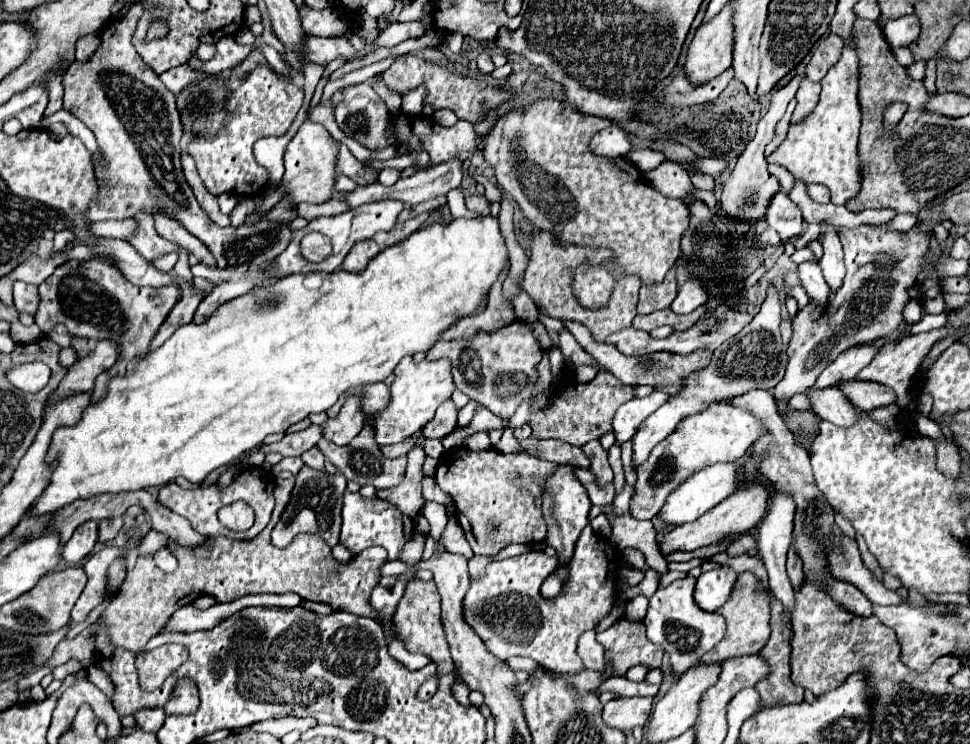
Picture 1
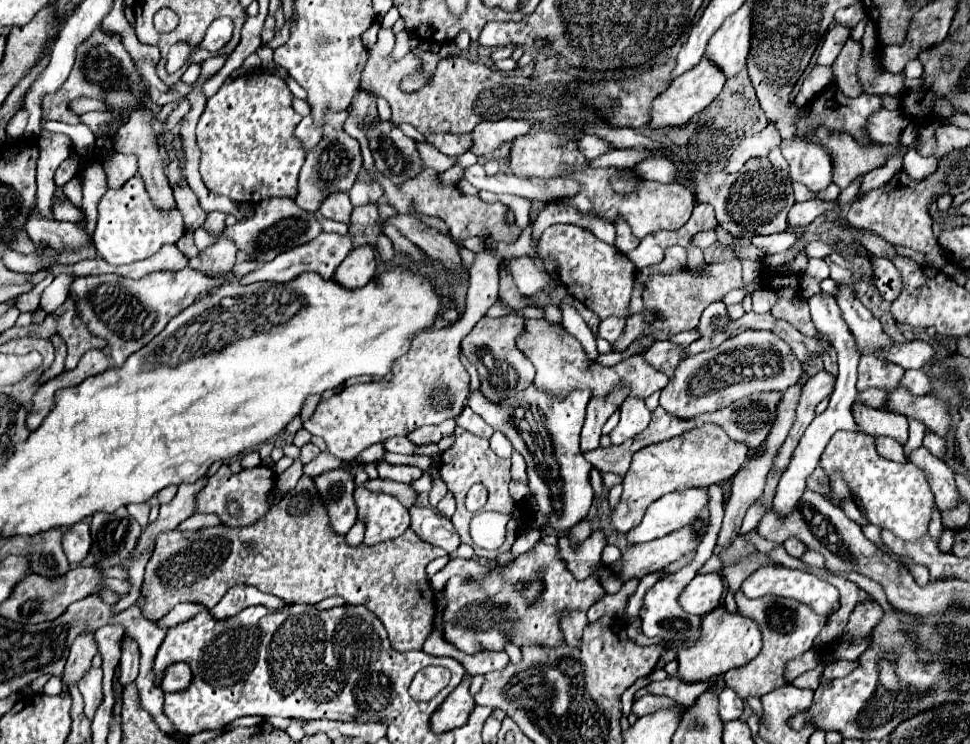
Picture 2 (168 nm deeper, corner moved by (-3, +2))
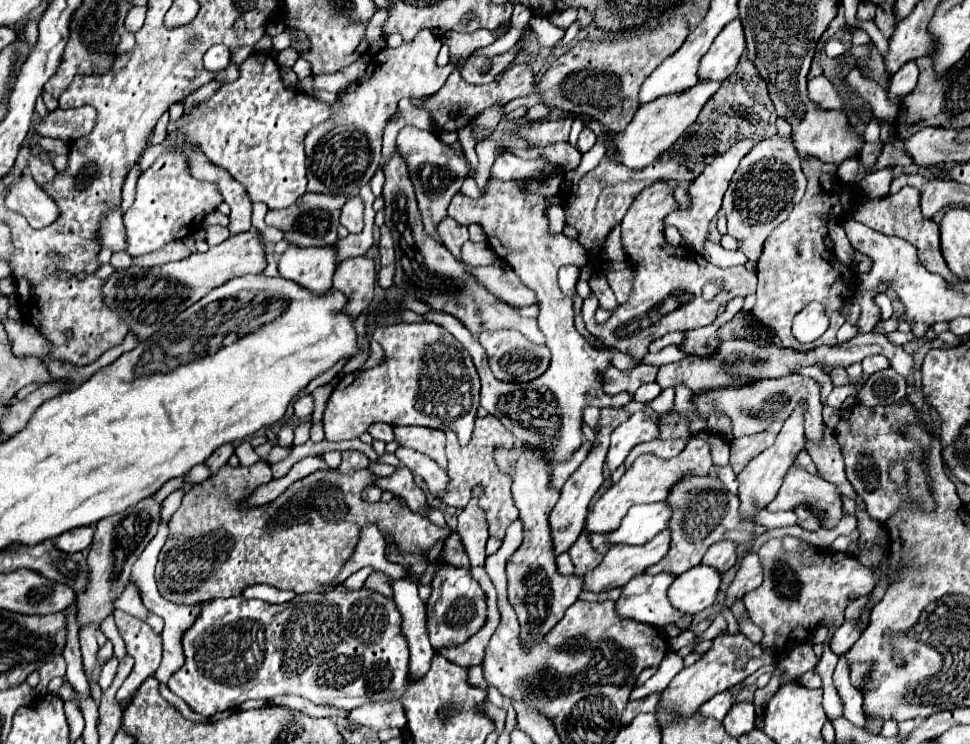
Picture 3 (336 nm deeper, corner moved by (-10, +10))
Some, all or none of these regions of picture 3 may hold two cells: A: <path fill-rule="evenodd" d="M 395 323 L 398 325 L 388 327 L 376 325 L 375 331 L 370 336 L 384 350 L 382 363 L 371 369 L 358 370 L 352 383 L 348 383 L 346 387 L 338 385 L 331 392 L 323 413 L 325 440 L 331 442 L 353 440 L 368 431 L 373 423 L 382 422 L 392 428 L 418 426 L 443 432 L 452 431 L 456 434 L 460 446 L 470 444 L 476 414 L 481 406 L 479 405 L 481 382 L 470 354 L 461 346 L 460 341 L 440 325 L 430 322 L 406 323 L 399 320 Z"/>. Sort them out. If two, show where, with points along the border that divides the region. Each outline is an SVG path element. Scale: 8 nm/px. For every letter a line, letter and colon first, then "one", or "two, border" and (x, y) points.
A: one

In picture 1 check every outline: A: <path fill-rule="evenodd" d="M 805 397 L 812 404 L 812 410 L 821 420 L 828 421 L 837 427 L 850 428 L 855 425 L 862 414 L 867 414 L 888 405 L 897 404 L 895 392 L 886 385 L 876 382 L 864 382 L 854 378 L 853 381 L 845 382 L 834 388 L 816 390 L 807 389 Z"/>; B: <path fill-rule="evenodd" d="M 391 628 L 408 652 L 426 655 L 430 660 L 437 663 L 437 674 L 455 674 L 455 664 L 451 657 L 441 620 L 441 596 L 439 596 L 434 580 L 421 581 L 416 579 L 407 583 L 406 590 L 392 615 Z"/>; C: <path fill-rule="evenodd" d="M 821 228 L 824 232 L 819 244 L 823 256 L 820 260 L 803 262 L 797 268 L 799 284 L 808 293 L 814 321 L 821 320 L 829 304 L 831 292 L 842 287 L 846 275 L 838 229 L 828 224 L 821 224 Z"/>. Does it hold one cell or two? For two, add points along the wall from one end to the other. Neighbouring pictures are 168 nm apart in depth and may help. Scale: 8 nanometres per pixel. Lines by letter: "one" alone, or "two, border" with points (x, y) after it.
A: two, border (839, 386), (848, 399), (863, 413)
B: one
C: two, border (819, 260), (821, 275), (832, 290)

